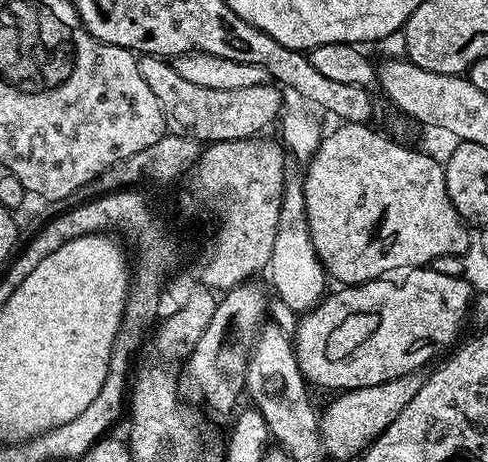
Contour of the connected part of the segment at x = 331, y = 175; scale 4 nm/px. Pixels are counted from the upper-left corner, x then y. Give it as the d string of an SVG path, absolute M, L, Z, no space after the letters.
M353 121L337 124L333 133L325 132L320 138L320 145L316 154L306 163L308 169L302 173L304 183L304 206L306 207L306 219L310 227L310 239L314 243L314 251L318 259L324 264L324 272L328 274L333 282L341 286L361 285L367 281L387 278L389 275L399 274L409 269L419 269L431 266L434 259L442 259L442 255L454 255L464 257L468 249L469 226L458 215L450 195L446 191L446 175L444 165L436 162L428 153L419 153L416 149L407 149L388 137L383 137L378 130L372 129L371 124L359 125Z

